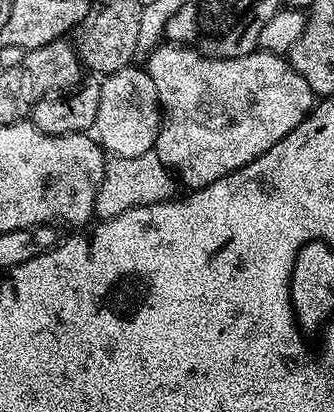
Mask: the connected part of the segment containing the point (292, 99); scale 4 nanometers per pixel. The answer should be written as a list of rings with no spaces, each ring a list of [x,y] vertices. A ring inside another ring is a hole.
[[[161,42],[161,45],[149,56],[147,71],[151,82],[155,82],[155,90],[157,91],[159,102],[161,103],[161,129],[157,135],[157,143],[155,145],[157,157],[159,158],[159,162],[166,164],[174,177],[176,177],[184,187],[186,184],[186,189],[189,190],[206,188],[211,182],[215,182],[219,178],[223,178],[227,174],[231,174],[235,170],[247,166],[255,158],[267,154],[267,150],[271,150],[271,146],[275,146],[275,142],[287,138],[287,134],[291,134],[291,130],[295,130],[295,126],[299,126],[299,122],[305,120],[306,116],[312,112],[315,103],[311,86],[307,86],[307,82],[303,82],[303,74],[296,72],[296,70],[289,65],[289,61],[285,56],[276,56],[273,52],[262,52],[258,50],[246,56],[240,56],[239,58],[215,58],[214,56],[205,56],[192,46],[174,44],[172,42]]]

